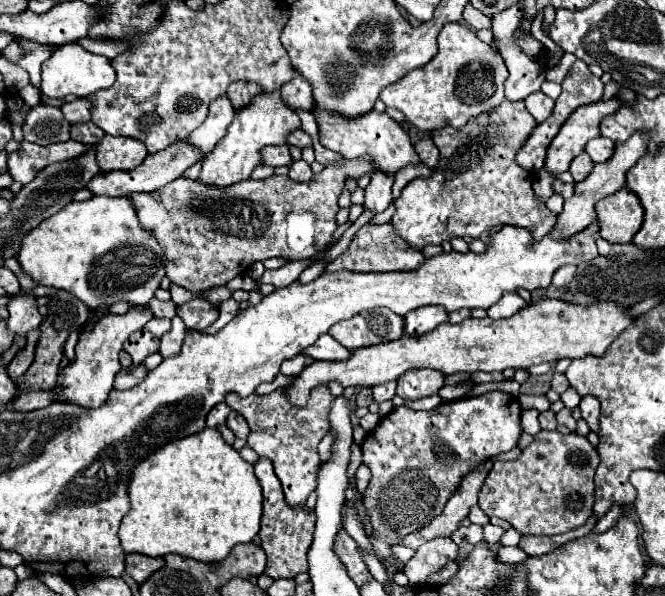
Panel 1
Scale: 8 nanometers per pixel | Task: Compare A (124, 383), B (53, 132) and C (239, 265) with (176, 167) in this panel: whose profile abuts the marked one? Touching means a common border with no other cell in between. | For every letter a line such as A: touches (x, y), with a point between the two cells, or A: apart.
A: apart
B: apart
C: touches (156, 189)

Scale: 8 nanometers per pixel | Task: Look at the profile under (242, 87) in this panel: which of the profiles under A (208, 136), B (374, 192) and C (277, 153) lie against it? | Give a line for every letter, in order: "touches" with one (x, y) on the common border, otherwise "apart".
A: touches (231, 103)
B: apart
C: apart

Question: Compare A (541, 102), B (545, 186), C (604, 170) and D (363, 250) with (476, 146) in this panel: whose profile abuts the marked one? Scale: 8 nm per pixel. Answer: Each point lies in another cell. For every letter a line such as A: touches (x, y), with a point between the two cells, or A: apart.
A: touches (530, 113)
B: touches (534, 191)
C: touches (554, 225)
D: touches (403, 237)

